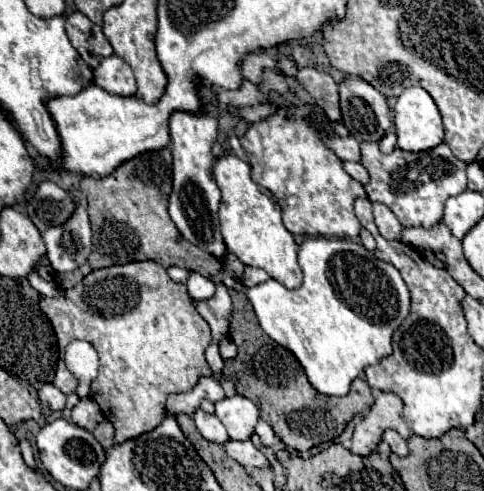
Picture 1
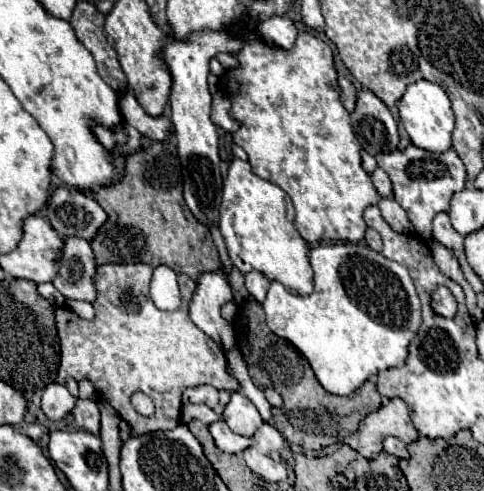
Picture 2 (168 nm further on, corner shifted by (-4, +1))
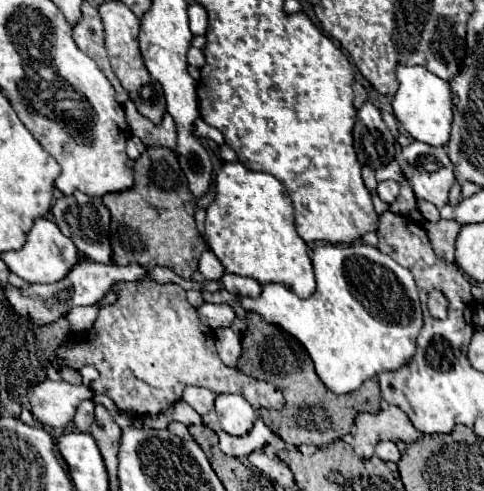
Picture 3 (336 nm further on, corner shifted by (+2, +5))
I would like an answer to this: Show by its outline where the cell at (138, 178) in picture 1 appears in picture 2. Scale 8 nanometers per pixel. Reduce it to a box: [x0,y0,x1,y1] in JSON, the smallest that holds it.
[93,141,219,281]

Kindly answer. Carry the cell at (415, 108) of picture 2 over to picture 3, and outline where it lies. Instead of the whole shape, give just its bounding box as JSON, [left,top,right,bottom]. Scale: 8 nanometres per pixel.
[393,67,451,145]

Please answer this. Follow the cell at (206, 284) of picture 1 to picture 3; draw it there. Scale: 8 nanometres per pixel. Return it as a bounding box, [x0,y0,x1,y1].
[219,273,261,297]

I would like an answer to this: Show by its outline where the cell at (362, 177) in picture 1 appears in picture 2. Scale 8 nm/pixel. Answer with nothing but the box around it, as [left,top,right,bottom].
[371,169,393,199]

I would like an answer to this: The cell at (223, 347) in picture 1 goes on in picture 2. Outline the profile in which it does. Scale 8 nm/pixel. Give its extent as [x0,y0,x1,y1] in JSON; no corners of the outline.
[223,391,263,437]

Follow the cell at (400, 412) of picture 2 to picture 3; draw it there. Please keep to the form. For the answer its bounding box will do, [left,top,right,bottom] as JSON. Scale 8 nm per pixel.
[353,405,419,459]

